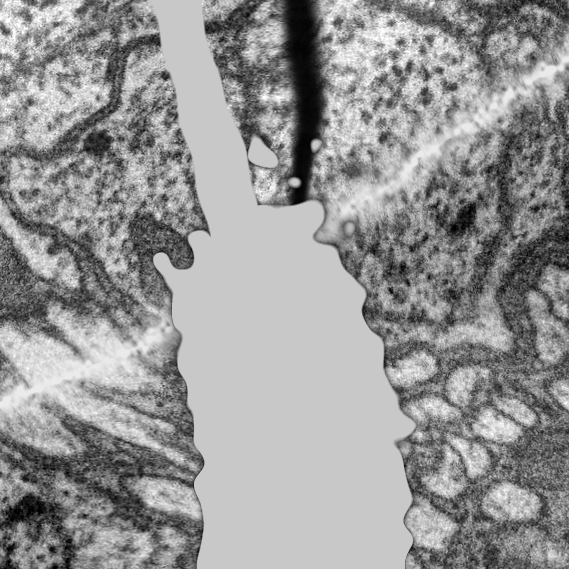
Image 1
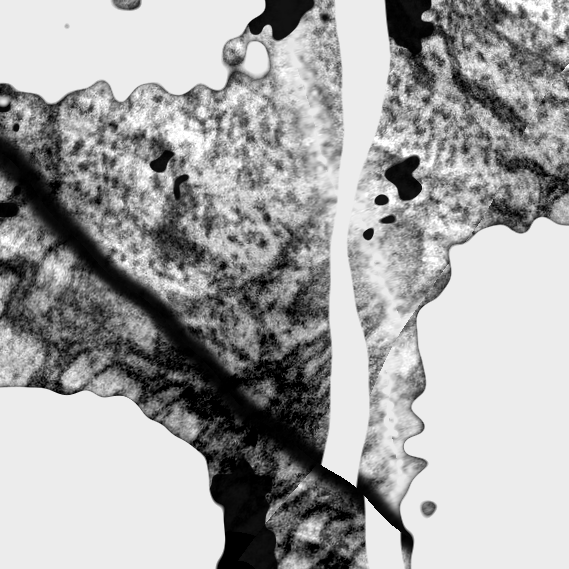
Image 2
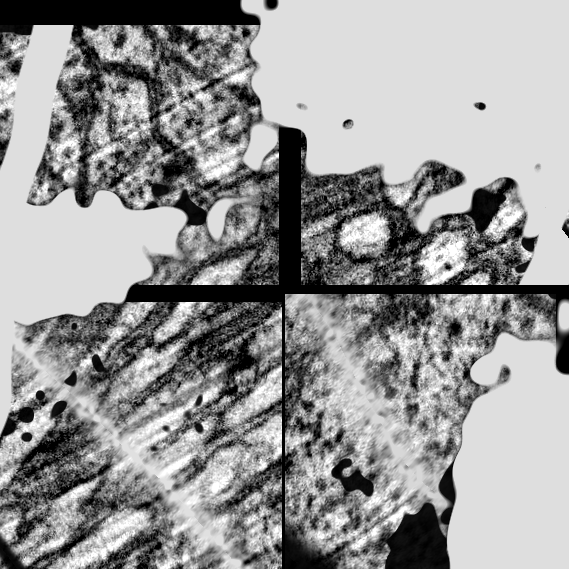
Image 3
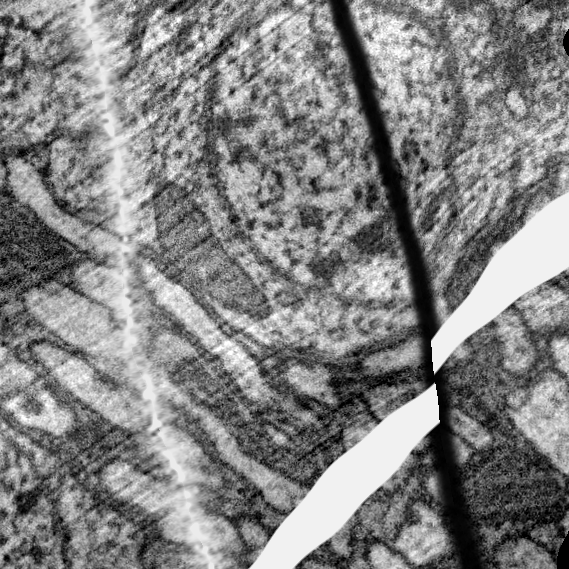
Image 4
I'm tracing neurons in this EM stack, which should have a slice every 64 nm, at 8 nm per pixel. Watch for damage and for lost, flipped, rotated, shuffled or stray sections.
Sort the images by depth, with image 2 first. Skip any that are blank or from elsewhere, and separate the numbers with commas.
2, 4, 1, 3

